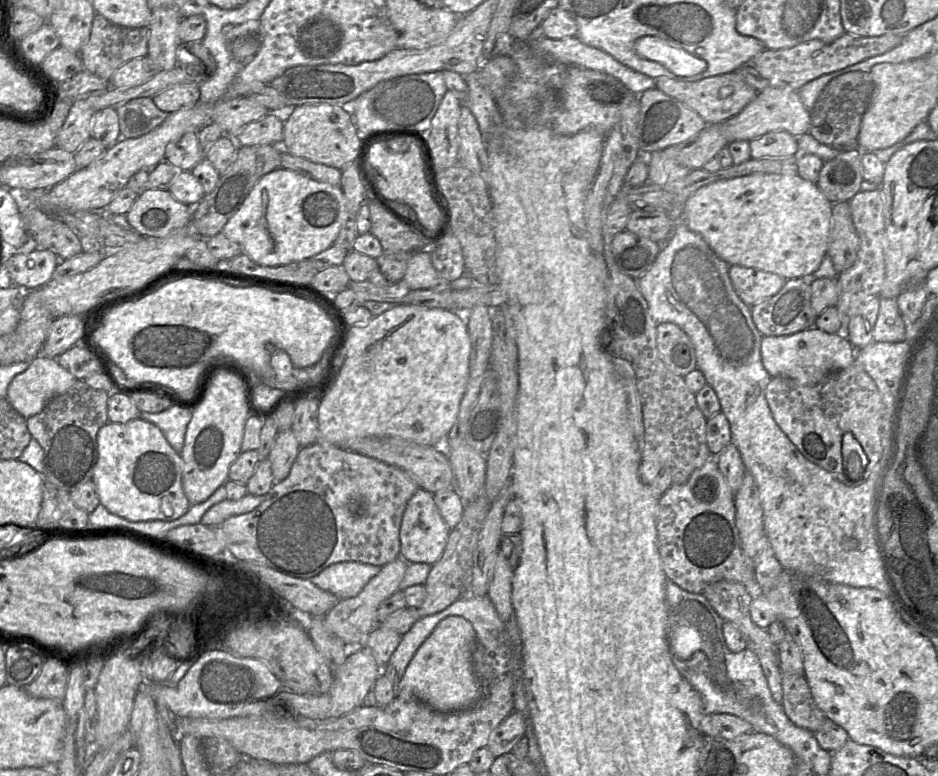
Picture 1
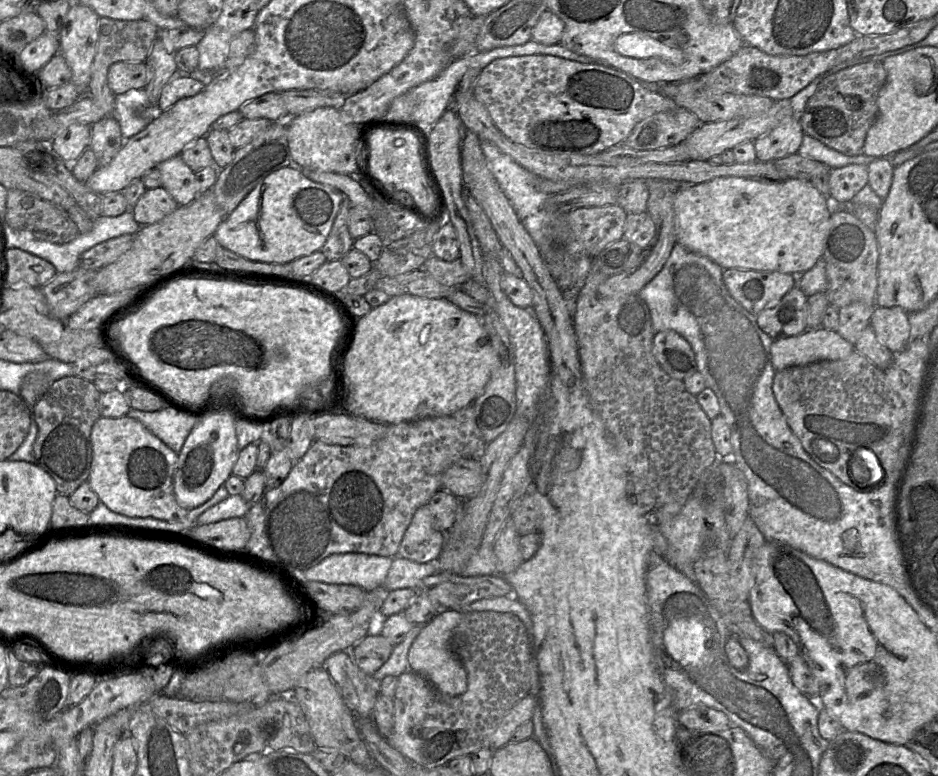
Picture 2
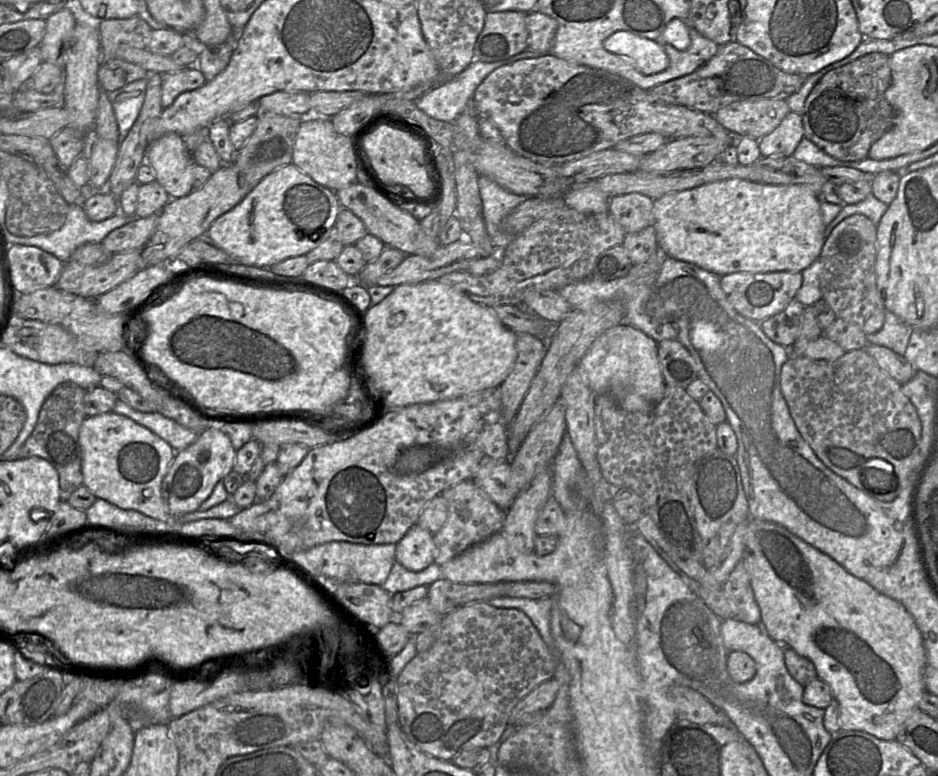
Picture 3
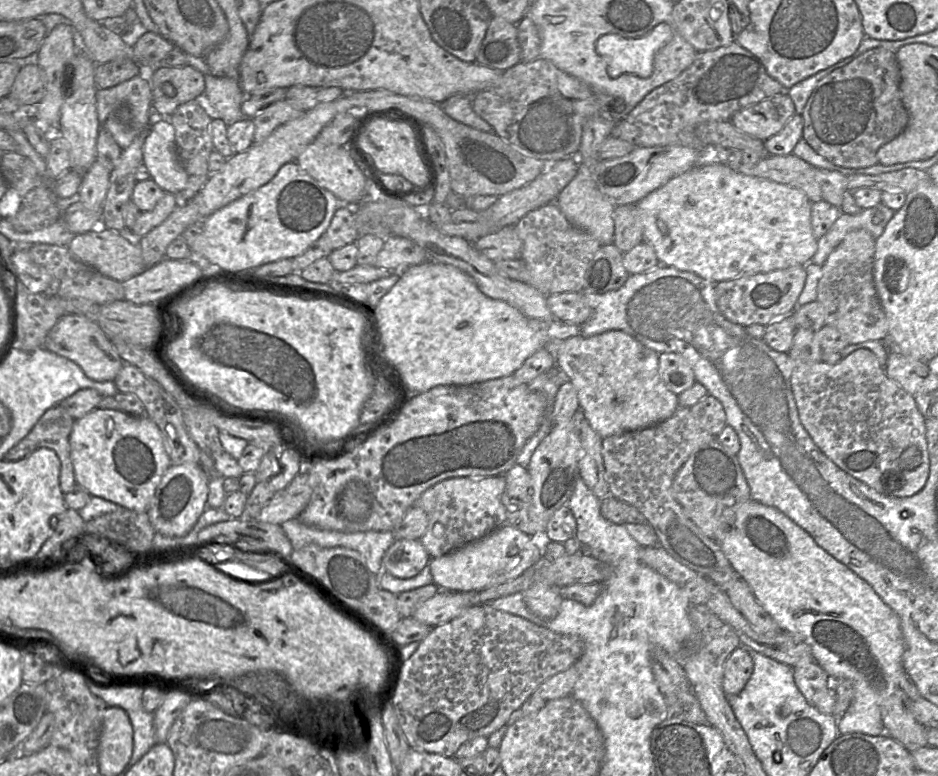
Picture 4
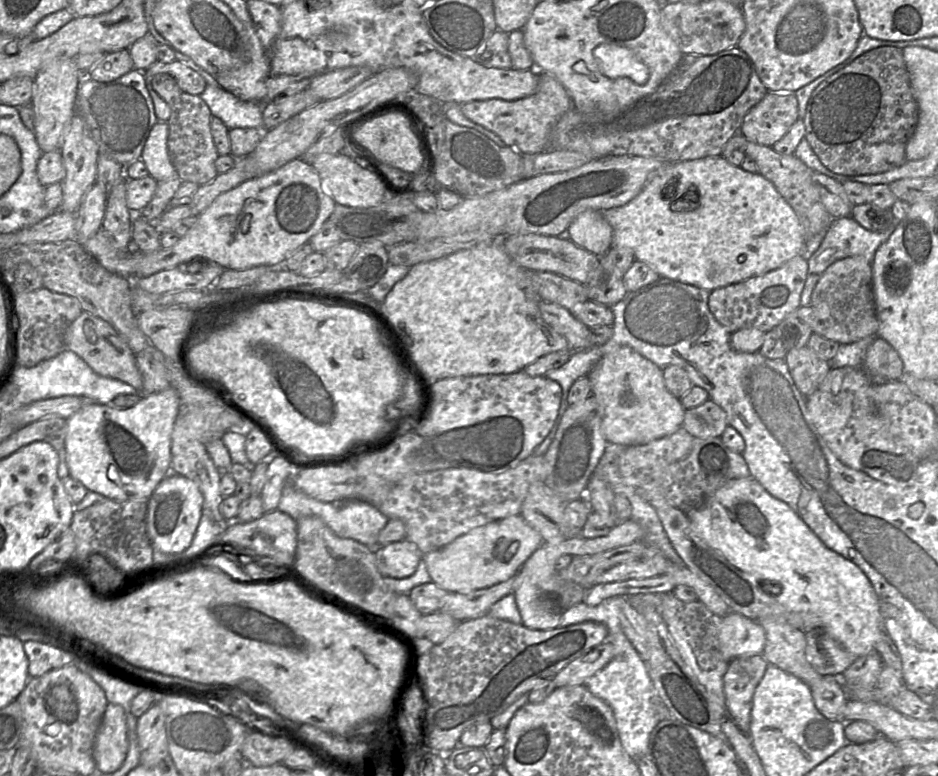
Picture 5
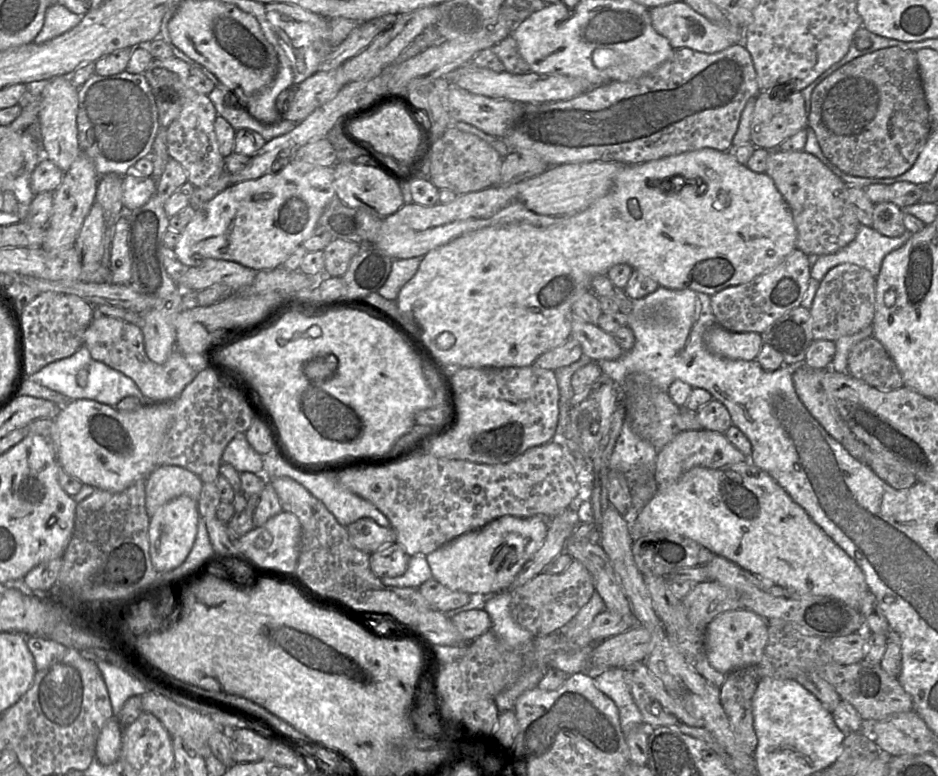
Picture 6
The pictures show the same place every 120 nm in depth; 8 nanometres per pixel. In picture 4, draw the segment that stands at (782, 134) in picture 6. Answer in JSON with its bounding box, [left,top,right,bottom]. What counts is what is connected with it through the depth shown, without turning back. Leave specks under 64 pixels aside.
[730,91,795,141]

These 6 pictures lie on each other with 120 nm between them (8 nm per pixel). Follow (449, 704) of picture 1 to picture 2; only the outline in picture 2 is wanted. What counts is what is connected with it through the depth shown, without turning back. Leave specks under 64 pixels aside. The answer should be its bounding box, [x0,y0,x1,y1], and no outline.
[408,609,468,697]

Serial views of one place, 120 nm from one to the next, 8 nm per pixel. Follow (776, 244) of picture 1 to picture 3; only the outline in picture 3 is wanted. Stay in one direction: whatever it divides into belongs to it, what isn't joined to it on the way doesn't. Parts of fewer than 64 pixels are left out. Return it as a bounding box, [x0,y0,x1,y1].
[653,178,825,276]

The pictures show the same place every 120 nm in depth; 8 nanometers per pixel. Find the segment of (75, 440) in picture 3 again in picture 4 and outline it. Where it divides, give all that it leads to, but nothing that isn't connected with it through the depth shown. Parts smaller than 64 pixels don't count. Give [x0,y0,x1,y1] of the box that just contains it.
[4,406,76,494]

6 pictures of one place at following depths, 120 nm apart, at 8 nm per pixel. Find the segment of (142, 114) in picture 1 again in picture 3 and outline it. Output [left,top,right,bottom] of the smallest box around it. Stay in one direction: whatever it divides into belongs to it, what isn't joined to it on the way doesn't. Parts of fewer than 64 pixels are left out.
[108,79,147,144]

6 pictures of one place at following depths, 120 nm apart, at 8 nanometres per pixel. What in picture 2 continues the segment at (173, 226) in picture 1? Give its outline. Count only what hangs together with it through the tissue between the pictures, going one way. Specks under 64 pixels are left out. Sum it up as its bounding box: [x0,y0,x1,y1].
[131,187,179,227]

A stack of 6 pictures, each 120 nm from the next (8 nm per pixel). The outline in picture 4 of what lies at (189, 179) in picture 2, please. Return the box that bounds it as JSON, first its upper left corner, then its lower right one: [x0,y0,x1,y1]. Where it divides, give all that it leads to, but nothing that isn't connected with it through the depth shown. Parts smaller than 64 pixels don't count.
[143,113,189,195]

